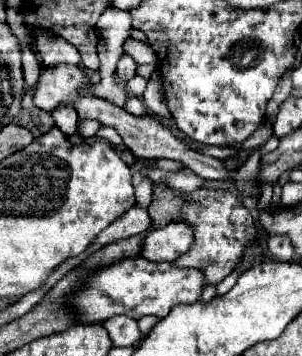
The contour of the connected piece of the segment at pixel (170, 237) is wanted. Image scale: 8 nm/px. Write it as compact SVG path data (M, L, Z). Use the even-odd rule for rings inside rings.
M173 221L165 227L147 233L143 241L141 255L149 261L175 261L179 255L187 253L193 245L193 227L185 221Z

